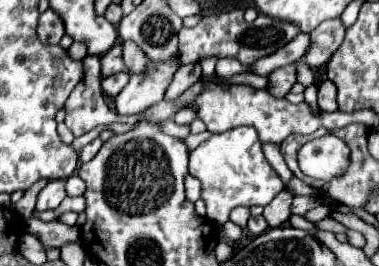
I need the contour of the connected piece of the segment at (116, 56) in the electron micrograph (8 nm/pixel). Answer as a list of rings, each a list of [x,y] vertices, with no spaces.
[[[116,44],[110,52],[100,56],[100,64],[102,64],[102,78],[112,76],[120,70],[126,70],[126,66],[122,64],[122,48],[118,48],[118,44]]]

